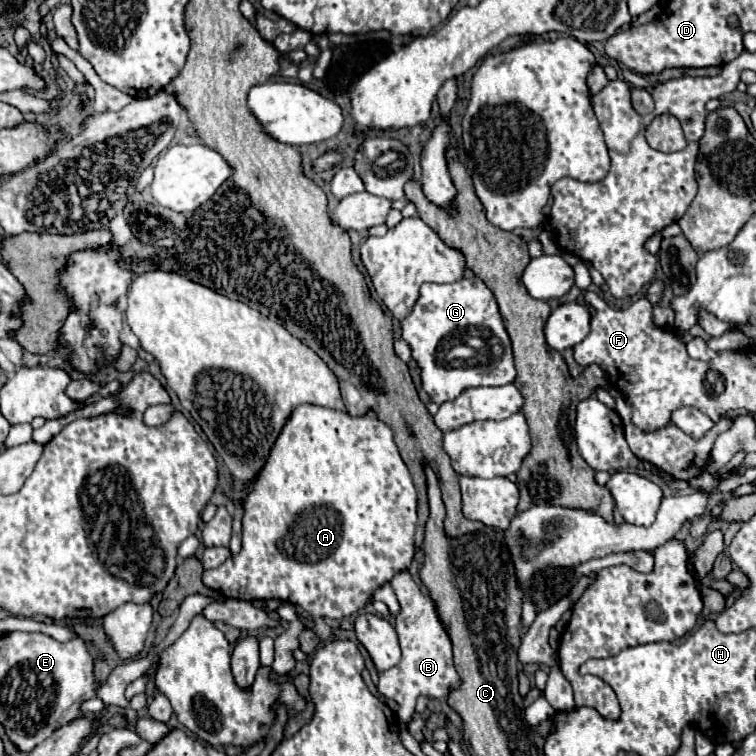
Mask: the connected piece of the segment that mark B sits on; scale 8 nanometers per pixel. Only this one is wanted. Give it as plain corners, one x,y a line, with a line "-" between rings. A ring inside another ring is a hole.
399,572
391,580
391,588
399,600
399,614
395,616
395,630
399,634
401,644
401,662
385,672
379,674
377,690
385,698
391,698
399,704
399,720
407,724
411,716
415,714
415,700
417,696
429,696
429,698
447,698
451,690
461,686
461,678
453,664
453,646
451,638
445,630
445,624
441,622
441,616
437,612
437,604
429,594
423,594
417,582
413,580
411,572

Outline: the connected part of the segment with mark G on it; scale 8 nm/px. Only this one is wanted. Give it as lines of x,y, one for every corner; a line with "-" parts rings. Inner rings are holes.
477,276
463,278
453,284
423,284
415,310
401,322
401,326
403,340
407,340
413,348
413,358
421,368
423,390
435,404
453,400
473,386
511,384
517,376
511,340
503,326
495,296
-
453,336
459,336
463,346
469,346
467,338
471,340
473,356
465,358
461,366
453,366

